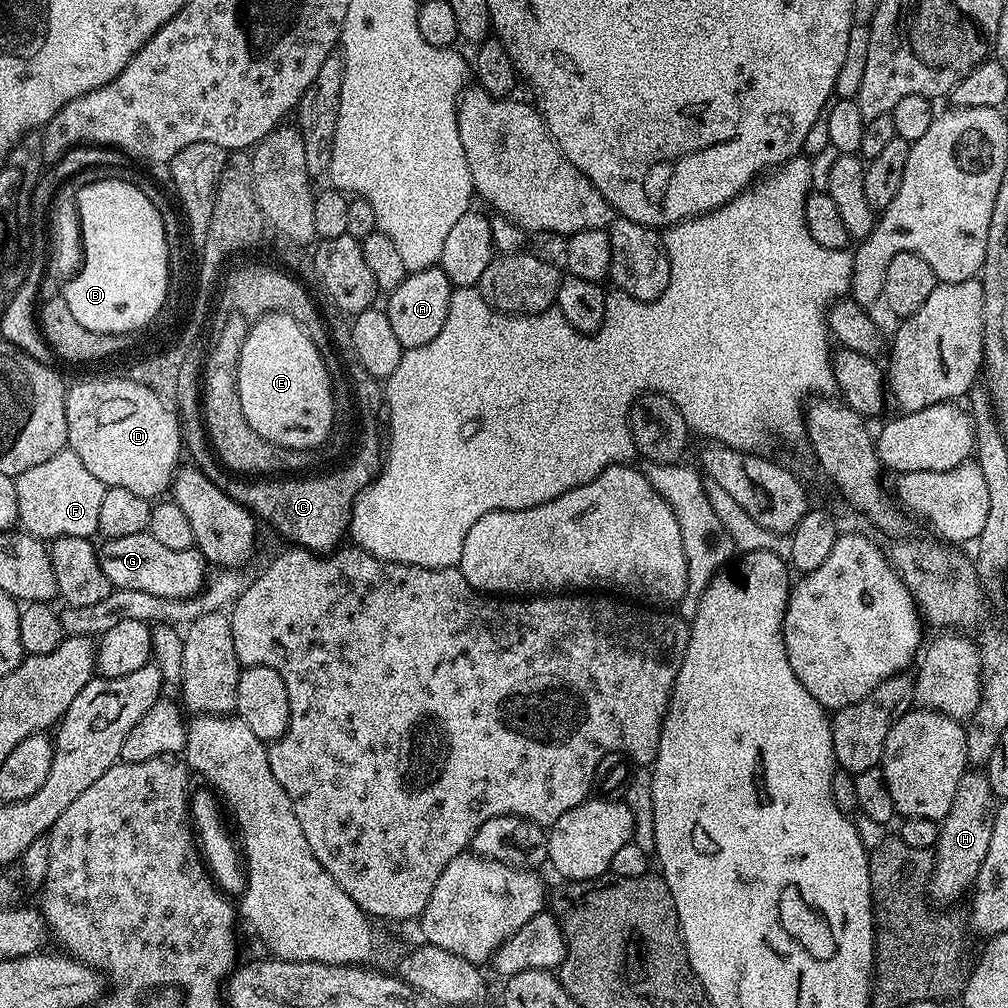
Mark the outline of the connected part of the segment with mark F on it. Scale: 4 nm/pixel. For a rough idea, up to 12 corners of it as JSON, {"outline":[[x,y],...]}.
{"outline":[[65,446],[15,477],[45,542],[95,537],[106,487]]}

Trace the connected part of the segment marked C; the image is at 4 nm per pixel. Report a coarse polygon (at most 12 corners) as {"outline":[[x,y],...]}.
{"outline":[[382,456],[325,476],[206,478],[307,552],[337,551]]}

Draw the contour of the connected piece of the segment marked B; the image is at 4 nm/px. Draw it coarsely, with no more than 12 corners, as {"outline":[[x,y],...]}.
{"outline":[[138,185],[76,195],[84,260],[62,295],[86,330],[164,312],[168,244]]}

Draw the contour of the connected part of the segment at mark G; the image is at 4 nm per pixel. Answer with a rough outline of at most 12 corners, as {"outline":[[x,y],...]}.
{"outline":[[149,531],[104,540],[113,589],[199,596],[210,565]]}

